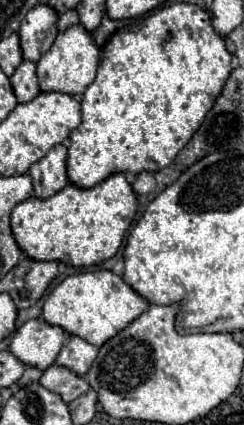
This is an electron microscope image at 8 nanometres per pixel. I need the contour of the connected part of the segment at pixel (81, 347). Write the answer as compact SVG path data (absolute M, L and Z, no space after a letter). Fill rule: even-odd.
M70 336L68 342L60 350L60 354L56 358L56 364L72 370L78 376L84 376L88 372L88 368L92 366L96 354L98 354L96 346L84 342L78 336Z

